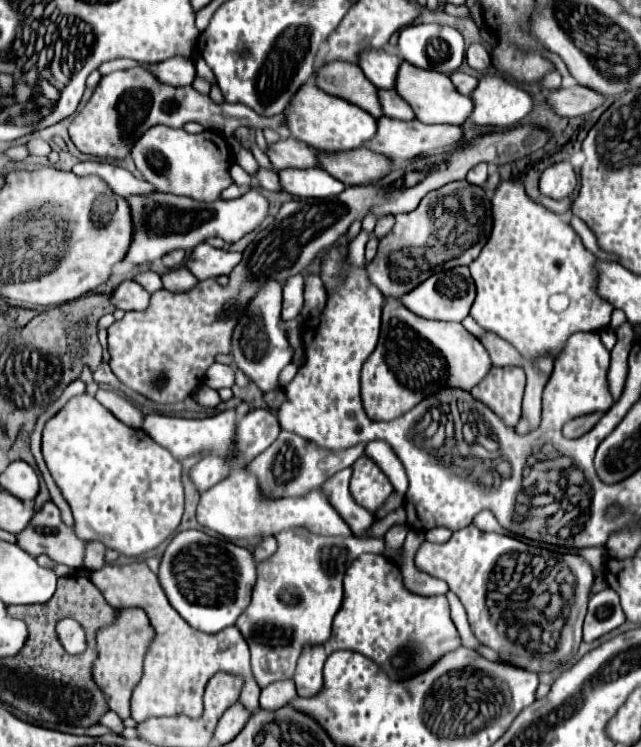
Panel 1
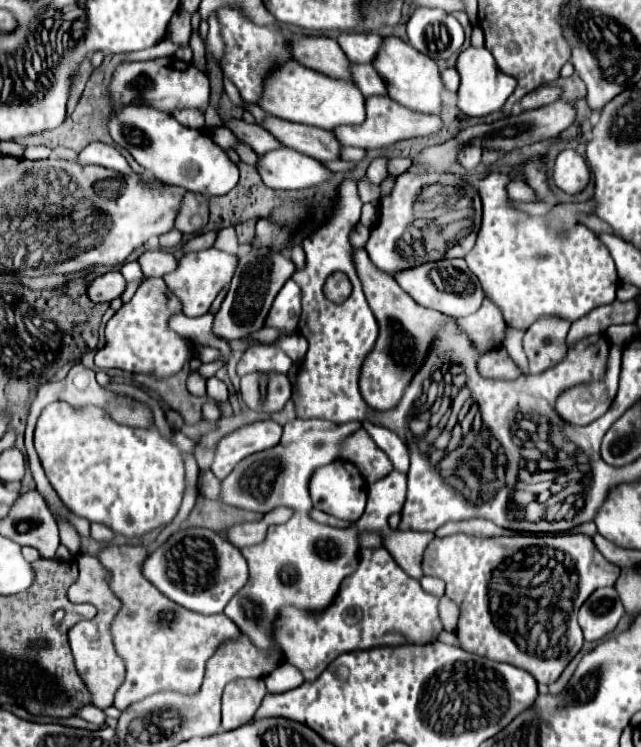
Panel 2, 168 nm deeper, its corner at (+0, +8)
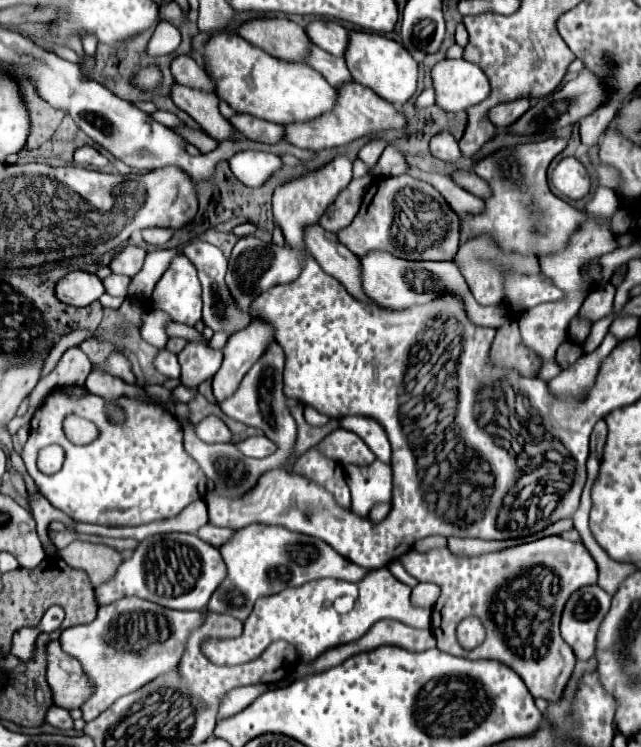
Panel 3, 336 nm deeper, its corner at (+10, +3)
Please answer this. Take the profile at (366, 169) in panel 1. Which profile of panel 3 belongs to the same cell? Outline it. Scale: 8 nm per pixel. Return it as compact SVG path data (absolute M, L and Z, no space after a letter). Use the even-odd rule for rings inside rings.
M235 114L229 118L229 122L235 130L239 130L241 134L245 134L249 140L255 140L255 142L277 144L279 140L283 140L281 124L273 124L273 122L267 122L249 114Z

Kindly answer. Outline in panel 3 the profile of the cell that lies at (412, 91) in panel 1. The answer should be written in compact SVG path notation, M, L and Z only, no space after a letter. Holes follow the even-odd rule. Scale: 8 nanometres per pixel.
M349 30L349 46L345 50L345 62L355 82L371 88L375 94L379 94L391 104L405 104L415 94L419 66L411 58L411 54L403 48L403 44L391 38L373 32Z

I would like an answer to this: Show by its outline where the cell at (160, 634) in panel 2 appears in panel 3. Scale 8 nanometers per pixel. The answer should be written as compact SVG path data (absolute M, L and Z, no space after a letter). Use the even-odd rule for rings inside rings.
M129 596L109 606L101 606L93 622L63 630L59 638L63 652L77 658L83 666L83 672L93 682L93 692L81 706L83 720L95 720L117 698L131 694L145 682L157 678L157 674L165 674L165 670L177 666L189 630L199 626L201 620L203 612L169 610L159 604Z

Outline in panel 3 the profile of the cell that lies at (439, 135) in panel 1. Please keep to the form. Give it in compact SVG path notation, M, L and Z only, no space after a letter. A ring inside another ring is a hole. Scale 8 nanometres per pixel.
M345 82L341 86L337 86L337 102L333 106L333 110L329 110L327 114L321 114L317 118L311 118L307 122L293 122L293 124L285 124L285 138L283 142L295 146L295 148L303 148L303 150L323 150L325 146L343 146L349 144L365 134L371 132L381 132L381 130L399 130L405 128L405 118L399 110L395 110L393 104L381 100L373 90L357 84L357 82Z

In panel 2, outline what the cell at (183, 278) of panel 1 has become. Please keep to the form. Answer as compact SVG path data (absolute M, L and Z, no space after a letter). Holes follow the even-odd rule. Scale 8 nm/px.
M147 251L137 261L145 277L165 277L177 269L177 259L167 251Z

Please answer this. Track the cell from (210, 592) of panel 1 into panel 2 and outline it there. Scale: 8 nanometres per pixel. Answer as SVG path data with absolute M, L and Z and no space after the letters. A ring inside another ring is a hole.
M189 527L173 533L147 557L143 563L143 575L171 601L201 615L215 615L223 613L231 597L245 587L249 567L241 551L217 531L207 527Z

